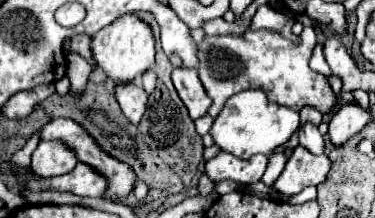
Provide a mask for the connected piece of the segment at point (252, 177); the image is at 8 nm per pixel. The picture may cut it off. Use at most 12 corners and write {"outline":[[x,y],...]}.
{"outline":[[226,151],[204,163],[212,181],[260,181],[266,155],[238,159]]}

